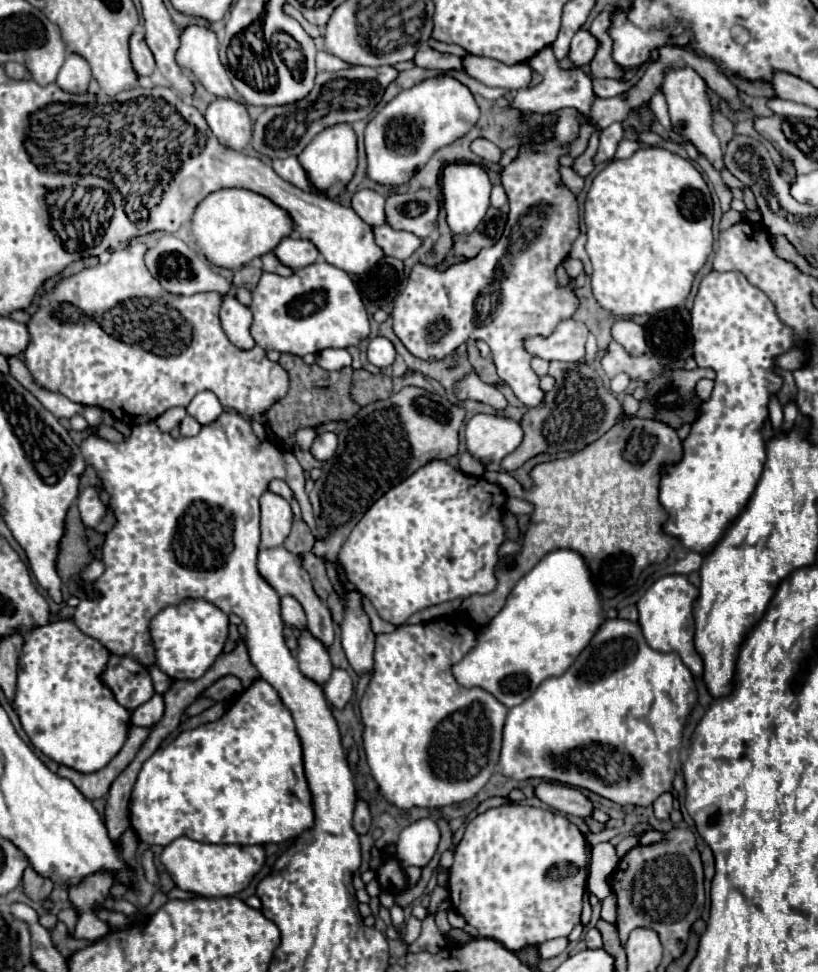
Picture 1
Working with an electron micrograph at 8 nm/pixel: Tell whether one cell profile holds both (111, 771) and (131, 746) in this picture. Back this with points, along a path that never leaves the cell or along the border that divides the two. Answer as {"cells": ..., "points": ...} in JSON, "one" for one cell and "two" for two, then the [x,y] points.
{"cells":"one","points":[[120,761]]}

